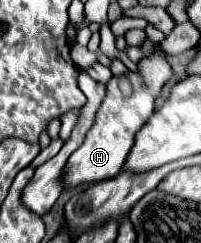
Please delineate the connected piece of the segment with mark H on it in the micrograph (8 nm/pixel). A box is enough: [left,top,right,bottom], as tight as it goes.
[66,43,174,185]

